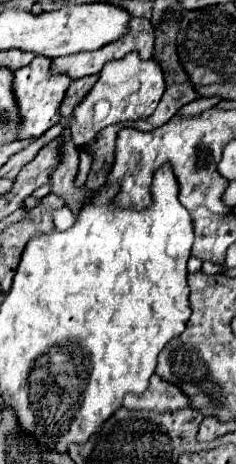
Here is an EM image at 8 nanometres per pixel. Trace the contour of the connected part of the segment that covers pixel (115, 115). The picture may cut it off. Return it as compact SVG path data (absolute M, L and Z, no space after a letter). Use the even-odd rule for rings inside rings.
M129 52L125 58L105 64L105 68L99 72L97 84L93 86L89 96L85 96L85 100L77 106L77 112L73 112L73 124L69 130L71 130L75 148L81 148L83 144L91 142L97 136L97 132L109 124L151 116L165 88L167 84L165 84L159 62L141 60L137 52Z

